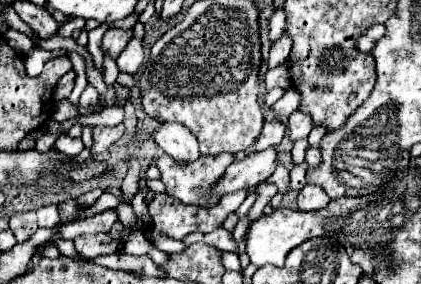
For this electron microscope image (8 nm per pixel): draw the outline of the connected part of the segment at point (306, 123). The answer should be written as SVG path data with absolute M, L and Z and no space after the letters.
M296 111L290 115L288 119L288 131L290 131L290 139L296 141L296 139L306 139L308 133L312 129L312 117L308 113L302 113L302 111Z

